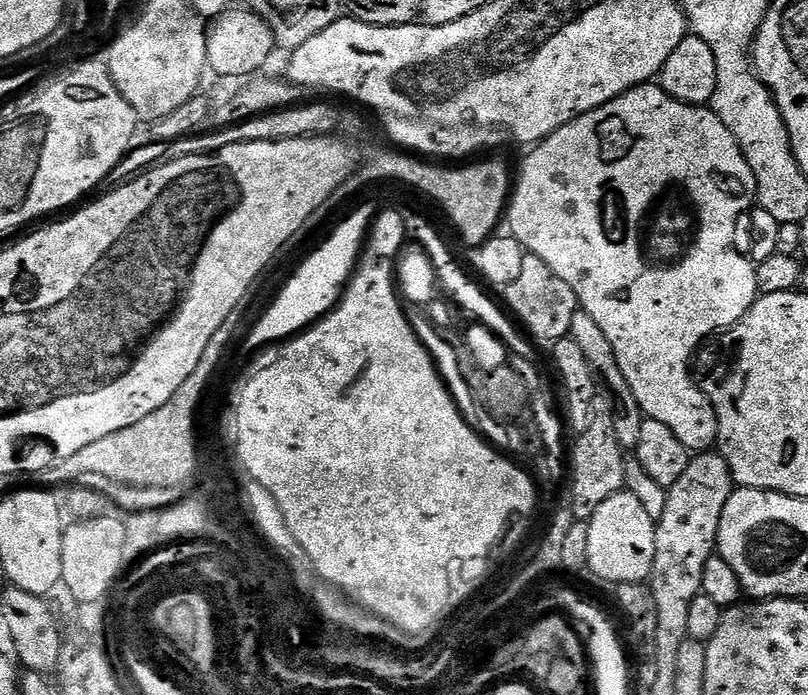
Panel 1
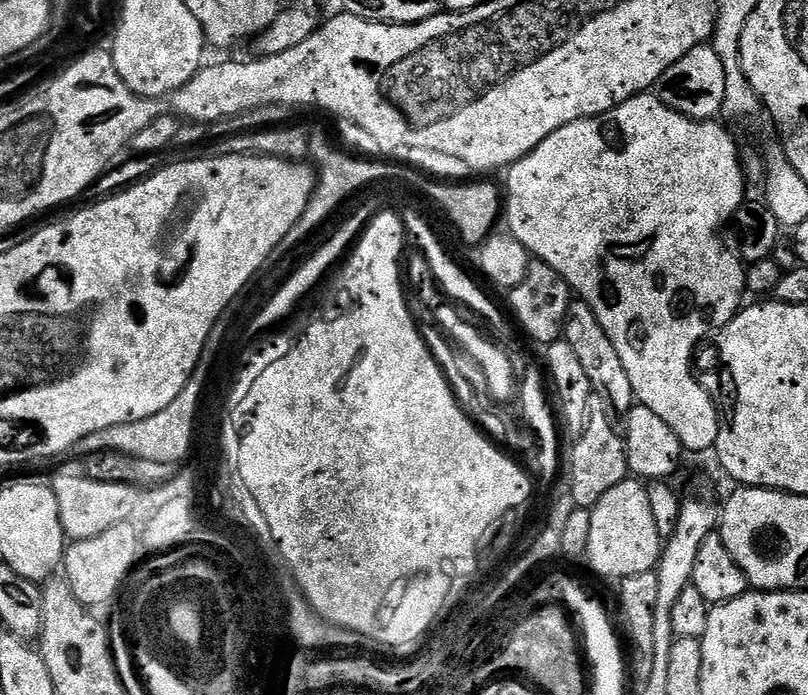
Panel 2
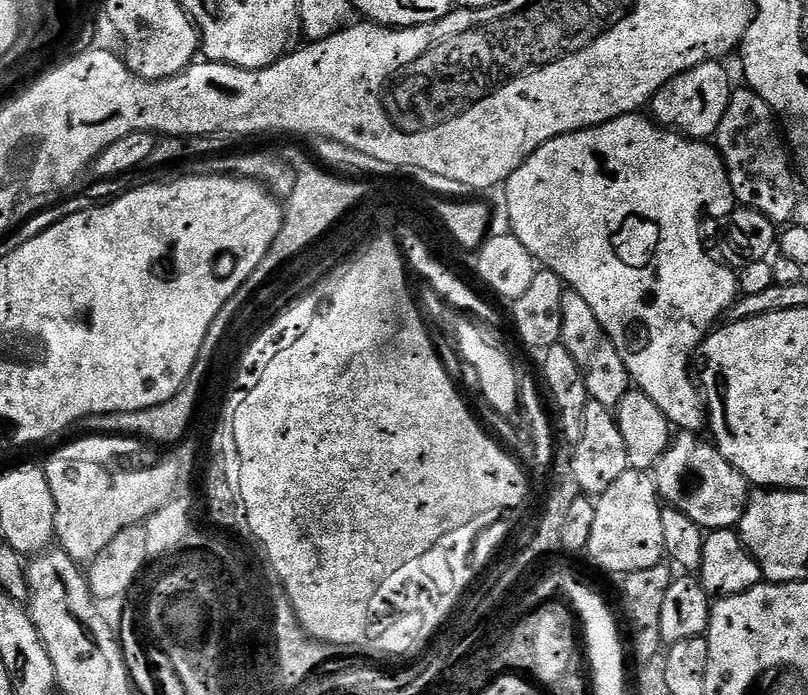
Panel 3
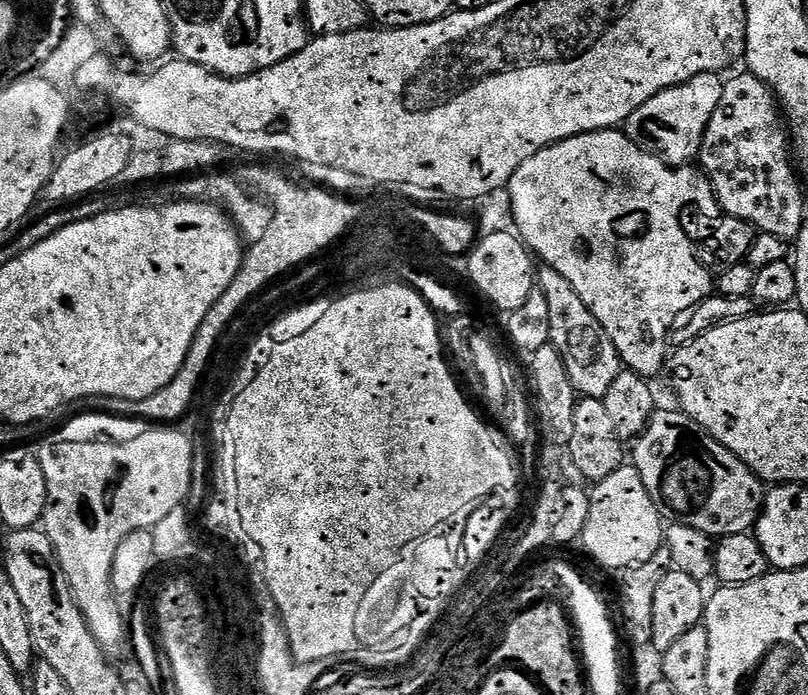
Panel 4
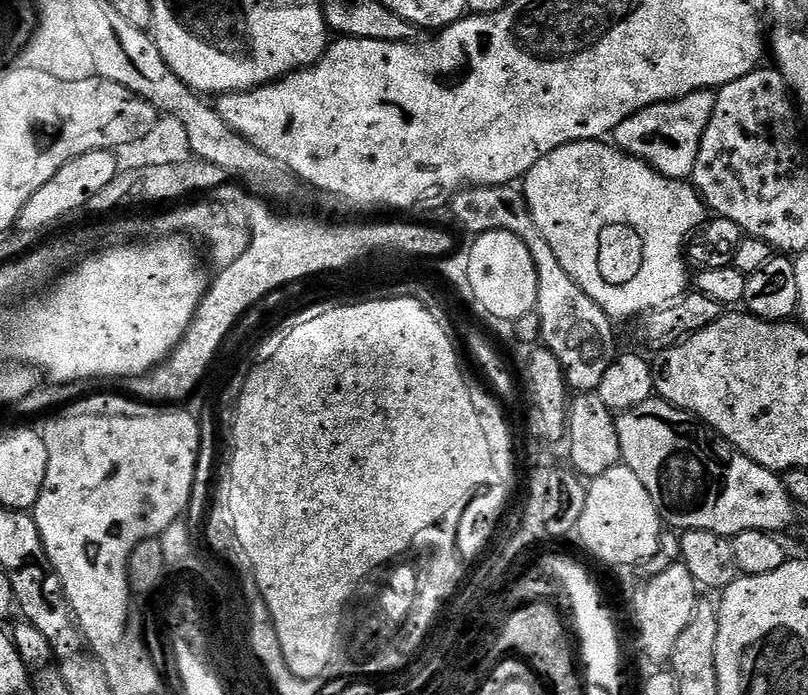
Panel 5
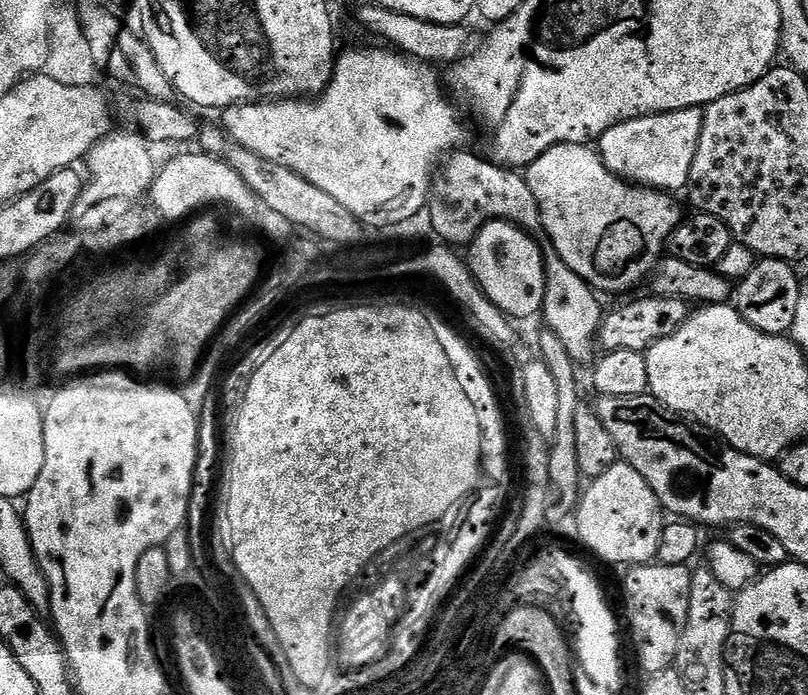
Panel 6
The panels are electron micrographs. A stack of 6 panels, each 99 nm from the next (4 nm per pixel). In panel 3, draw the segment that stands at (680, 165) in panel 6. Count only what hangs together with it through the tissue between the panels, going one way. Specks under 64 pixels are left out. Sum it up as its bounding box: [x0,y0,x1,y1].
[651,60,734,141]

